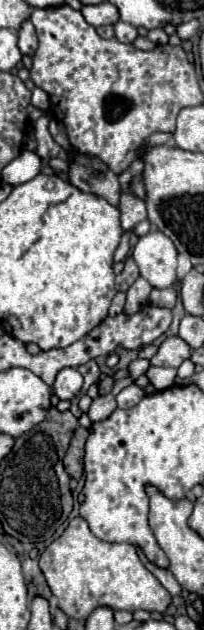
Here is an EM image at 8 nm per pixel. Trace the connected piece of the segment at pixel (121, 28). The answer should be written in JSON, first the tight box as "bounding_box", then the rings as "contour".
{"bounding_box":[114,22,138,44],"contour":[[[116,22],[114,32],[116,32],[116,38],[120,42],[126,42],[126,44],[132,44],[138,38],[138,30],[132,24],[126,24],[126,22]]]}

